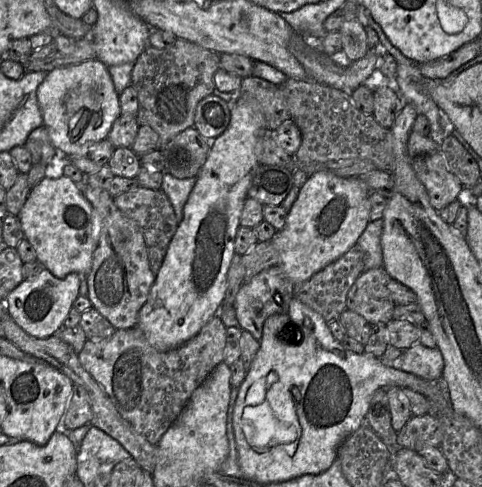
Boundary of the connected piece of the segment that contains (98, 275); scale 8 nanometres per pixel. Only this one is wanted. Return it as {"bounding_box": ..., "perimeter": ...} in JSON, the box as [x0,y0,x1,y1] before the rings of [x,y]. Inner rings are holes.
{"bounding_box":[81,185,156,329],"perimeter":[[[81,185],[81,192],[100,217],[100,236],[94,251],[91,270],[86,274],[88,298],[92,308],[116,329],[137,326],[139,312],[146,303],[156,276],[150,269],[148,250],[139,226],[127,218],[114,204],[109,192],[102,188]]]}

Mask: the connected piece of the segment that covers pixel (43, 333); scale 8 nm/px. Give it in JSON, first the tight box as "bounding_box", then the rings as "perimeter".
{"bounding_box":[4,268,79,339],"perimeter":[[[44,268],[36,277],[24,279],[8,294],[4,300],[5,310],[28,334],[41,339],[48,338],[63,328],[63,322],[79,296],[79,288],[79,273],[72,272],[59,279]]]}

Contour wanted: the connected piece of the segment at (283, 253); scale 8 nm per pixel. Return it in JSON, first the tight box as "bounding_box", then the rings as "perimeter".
{"bounding_box":[270,171,370,284],"perimeter":[[[328,171],[308,177],[284,228],[270,240],[279,254],[278,265],[294,284],[307,281],[357,243],[370,221],[369,192],[357,177],[339,177]]]}

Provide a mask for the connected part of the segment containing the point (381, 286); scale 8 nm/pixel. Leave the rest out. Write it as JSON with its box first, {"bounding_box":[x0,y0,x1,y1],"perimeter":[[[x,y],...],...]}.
{"bounding_box":[346,266,396,325],"perimeter":[[[383,266],[363,271],[347,293],[346,308],[362,316],[370,325],[389,323],[396,306],[388,289],[391,279]]]}

